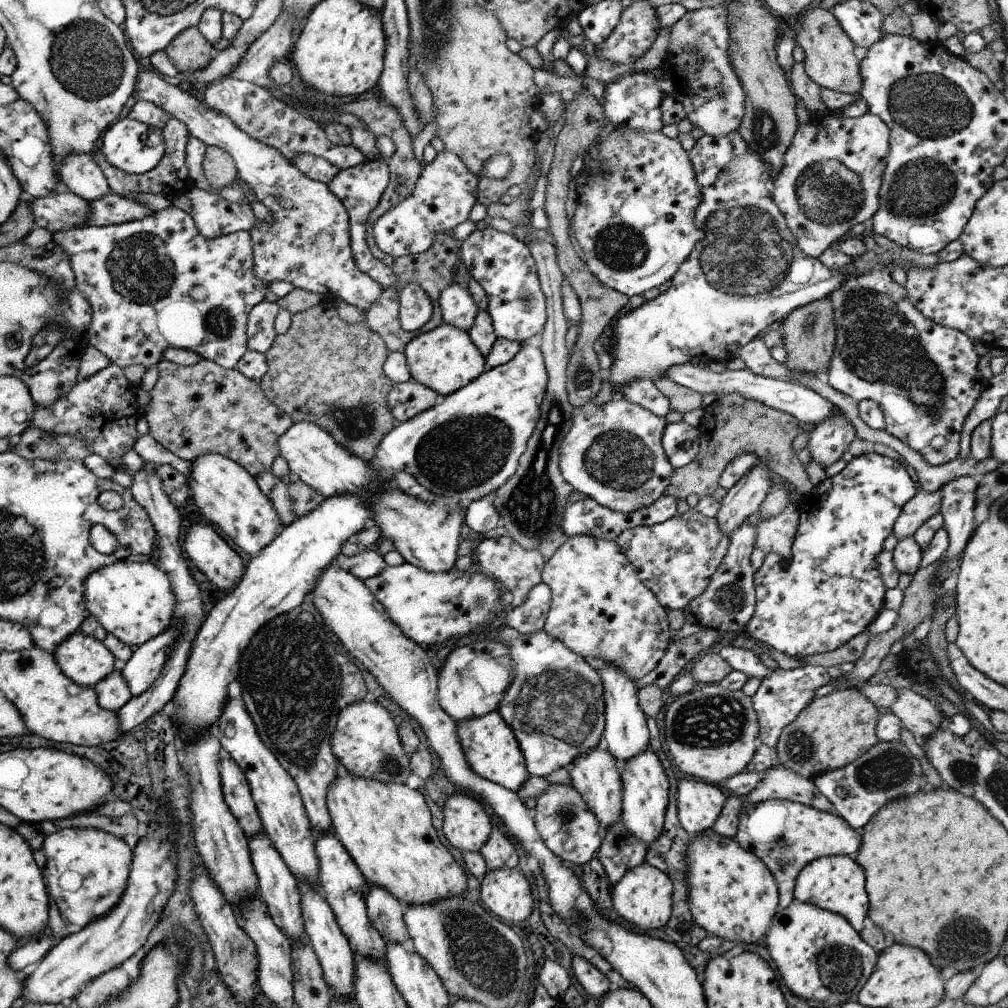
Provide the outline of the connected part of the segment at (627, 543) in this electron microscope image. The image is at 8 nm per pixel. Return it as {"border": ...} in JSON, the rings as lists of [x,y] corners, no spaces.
{"border":[[[695,509],[685,514],[676,514],[654,526],[640,525],[623,530],[615,541],[636,571],[638,580],[656,595],[658,602],[667,610],[683,610],[693,598],[704,592],[712,573],[718,568],[729,547],[729,536],[720,532],[717,520],[706,517]]]}

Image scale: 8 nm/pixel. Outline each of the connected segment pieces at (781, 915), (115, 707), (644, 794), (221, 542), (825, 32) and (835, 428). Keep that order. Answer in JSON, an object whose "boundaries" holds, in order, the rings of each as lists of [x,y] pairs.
{"boundaries":[[[[796,901],[776,912],[771,927],[764,936],[763,944],[776,962],[780,978],[796,996],[804,1000],[820,1000],[830,1005],[857,1002],[858,993],[870,978],[878,958],[878,953],[843,916],[810,903]]],[[[114,670],[106,679],[94,686],[99,703],[109,711],[119,711],[133,697],[123,673]]],[[[648,748],[623,764],[621,779],[623,782],[621,819],[631,835],[646,843],[648,848],[663,831],[665,812],[669,803],[669,780],[665,768],[658,755]]],[[[196,522],[189,527],[186,535],[184,550],[188,554],[190,561],[198,568],[202,574],[208,576],[210,584],[214,584],[220,590],[234,590],[234,586],[240,582],[244,574],[244,562],[238,556],[238,552],[226,544],[226,540],[208,524]]],[[[824,7],[810,8],[790,20],[795,31],[794,42],[805,52],[806,74],[822,89],[859,95],[862,88],[860,61],[854,55],[855,44],[844,32],[836,17]]],[[[840,412],[826,419],[809,434],[807,448],[811,458],[825,470],[847,456],[850,442],[855,437],[853,424]]]]}

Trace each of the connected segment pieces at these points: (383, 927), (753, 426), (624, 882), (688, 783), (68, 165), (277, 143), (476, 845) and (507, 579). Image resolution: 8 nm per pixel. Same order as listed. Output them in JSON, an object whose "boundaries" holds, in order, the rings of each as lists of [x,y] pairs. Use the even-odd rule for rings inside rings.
{"boundaries":[[[[376,885],[371,887],[367,896],[367,913],[385,941],[401,943],[408,940],[409,932],[403,919],[404,905],[386,889]]],[[[740,393],[722,395],[704,409],[698,426],[698,454],[690,464],[674,469],[666,494],[675,496],[677,500],[684,500],[690,494],[697,494],[700,499],[712,495],[719,486],[718,480],[726,465],[743,452],[755,453],[762,461],[772,464],[774,471],[792,483],[799,494],[807,493],[813,485],[792,446],[799,426],[798,419],[791,414],[745,399]]],[[[642,863],[623,874],[613,886],[612,900],[620,917],[642,930],[663,928],[673,911],[673,884],[671,878],[657,866]]],[[[680,779],[677,784],[677,815],[681,827],[693,837],[708,828],[712,829],[726,799],[718,785],[701,780]]],[[[91,154],[68,155],[58,164],[58,172],[63,189],[89,203],[112,192]]],[[[226,77],[208,83],[200,96],[206,107],[226,114],[238,128],[247,132],[252,138],[277,148],[277,151],[280,151],[281,155],[287,157],[289,161],[296,162],[300,154],[310,153],[331,161],[340,169],[347,169],[367,160],[364,154],[352,144],[330,144],[330,140],[326,138],[316,118],[306,118],[306,114],[304,116],[298,114],[298,110],[286,106],[286,102],[278,95],[260,85]]],[[[456,791],[442,807],[445,836],[462,854],[479,851],[490,836],[493,825],[480,804],[472,794]]],[[[510,535],[478,538],[473,556],[480,570],[509,590],[513,596],[510,607],[514,609],[528,598],[529,590],[541,582],[541,572],[547,563],[538,551],[525,551]]]]}

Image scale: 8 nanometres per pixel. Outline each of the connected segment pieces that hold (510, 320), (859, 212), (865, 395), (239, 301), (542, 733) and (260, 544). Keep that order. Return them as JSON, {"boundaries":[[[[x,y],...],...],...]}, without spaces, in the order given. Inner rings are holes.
{"boundaries":[[[[490,226],[484,230],[476,229],[462,243],[460,260],[489,298],[486,311],[497,337],[522,344],[544,330],[547,298],[541,289],[534,257],[524,240]]],[[[870,112],[859,117],[835,116],[823,119],[825,114],[812,113],[806,124],[799,124],[784,155],[784,166],[774,178],[772,198],[784,215],[796,244],[808,256],[819,256],[853,226],[866,222],[878,210],[879,190],[890,150],[888,125]]],[[[888,267],[872,269],[867,274],[854,273],[849,276],[848,281],[844,281],[835,291],[829,294],[828,298],[834,309],[837,336],[834,354],[828,368],[829,383],[832,388],[851,396],[858,403],[862,399],[876,401],[884,413],[886,431],[898,440],[905,442],[913,451],[919,452],[928,464],[943,465],[959,456],[961,432],[965,418],[972,410],[973,404],[976,404],[976,400],[982,394],[987,382],[978,369],[979,355],[974,349],[973,340],[962,331],[933,323],[932,320],[926,318],[917,308],[914,308],[914,305],[908,300],[906,289],[894,281],[891,274],[892,272]]],[[[172,205],[156,211],[149,217],[144,217],[141,221],[130,221],[117,225],[106,225],[95,227],[94,225],[84,225],[68,230],[53,233],[53,241],[58,243],[70,261],[73,273],[75,274],[75,288],[78,289],[90,302],[92,320],[91,326],[87,330],[87,339],[90,346],[97,348],[105,354],[110,362],[119,365],[120,368],[131,367],[132,365],[144,365],[145,368],[156,366],[162,358],[167,348],[177,348],[198,353],[202,359],[216,361],[216,364],[225,369],[234,369],[240,359],[247,354],[247,322],[250,318],[252,306],[256,306],[264,300],[267,292],[267,285],[260,280],[255,273],[254,244],[250,232],[236,231],[227,235],[209,239],[199,231],[195,219],[186,212]]],[[[505,626],[500,631],[498,640],[509,646],[513,660],[512,672],[515,676],[505,690],[497,711],[513,730],[530,775],[544,777],[558,768],[568,769],[576,755],[583,755],[591,751],[591,748],[604,743],[604,689],[594,663],[570,650],[561,640],[549,635],[544,629],[525,635]]],[[[220,453],[206,454],[191,462],[187,483],[189,484],[190,498],[194,500],[194,504],[196,504],[200,514],[210,524],[215,524],[220,529],[220,532],[224,533],[224,536],[232,539],[232,542],[238,548],[242,548],[246,554],[250,554],[253,558],[264,547],[274,542],[274,532],[276,532],[279,524],[283,524],[282,518],[280,518],[278,510],[272,504],[272,500],[259,487],[258,480],[243,465],[239,465],[236,461],[230,460],[227,456],[222,456]]]]}

